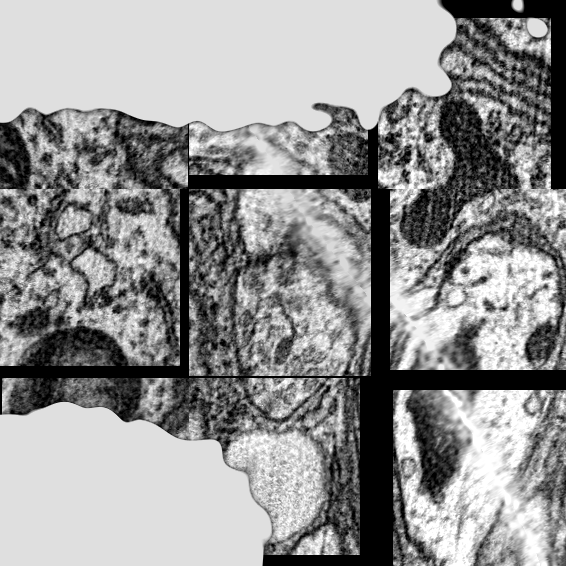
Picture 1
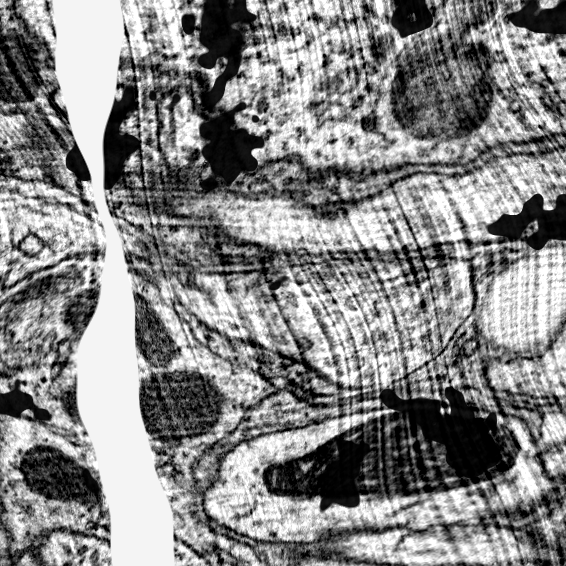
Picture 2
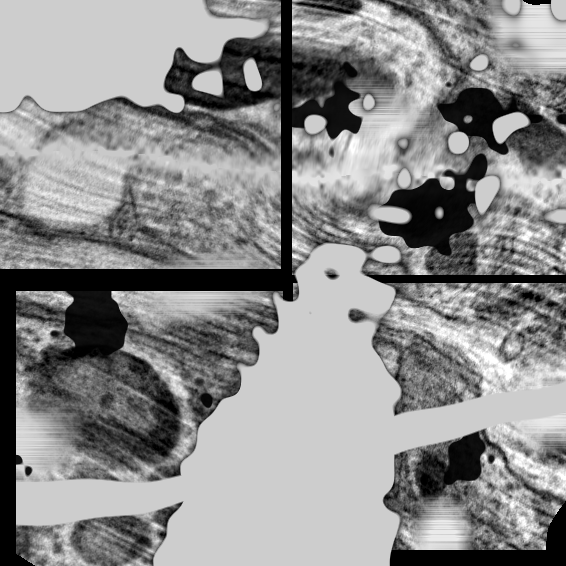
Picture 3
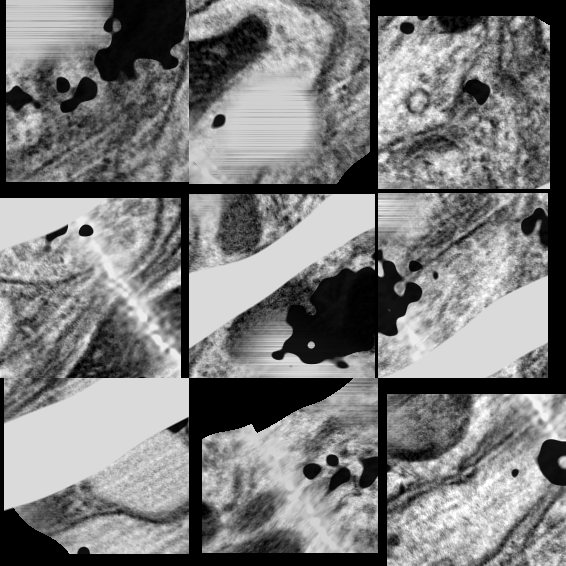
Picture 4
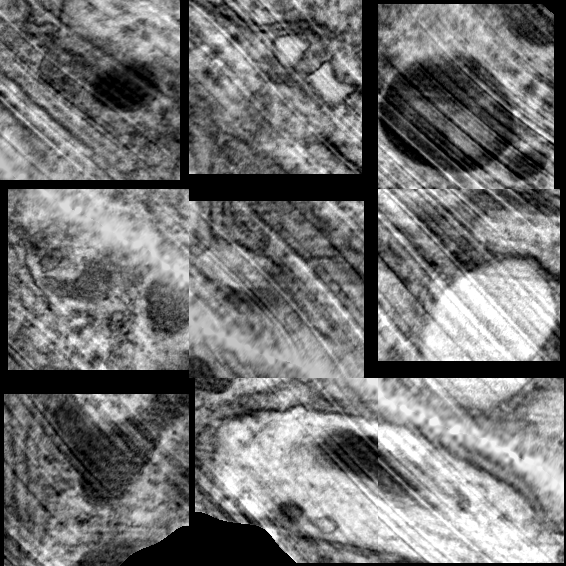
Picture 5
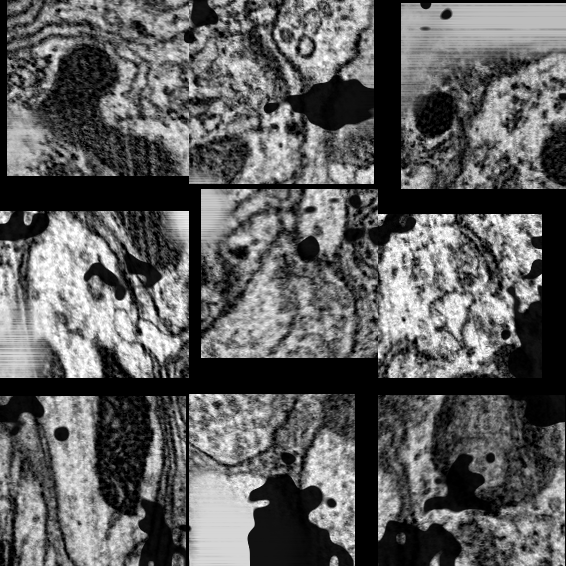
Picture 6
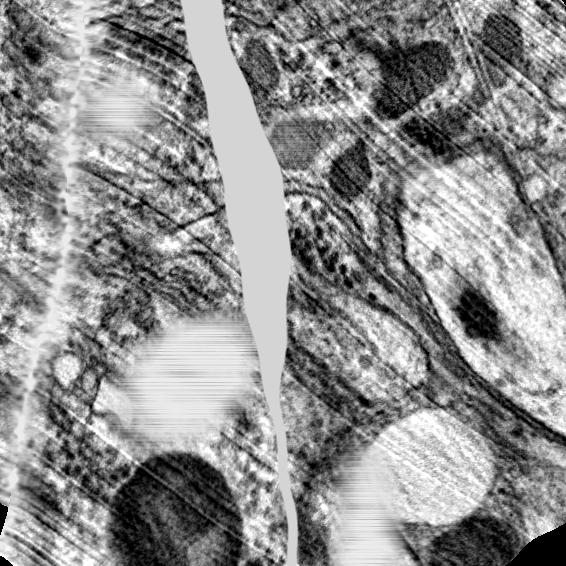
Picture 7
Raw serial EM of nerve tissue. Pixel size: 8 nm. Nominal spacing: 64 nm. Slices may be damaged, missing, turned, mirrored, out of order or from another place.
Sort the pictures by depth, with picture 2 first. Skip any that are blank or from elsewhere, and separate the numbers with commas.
2, 4, 3, 6, 1, 5, 7

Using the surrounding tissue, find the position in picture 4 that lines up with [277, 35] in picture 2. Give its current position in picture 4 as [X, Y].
[337, 424]

